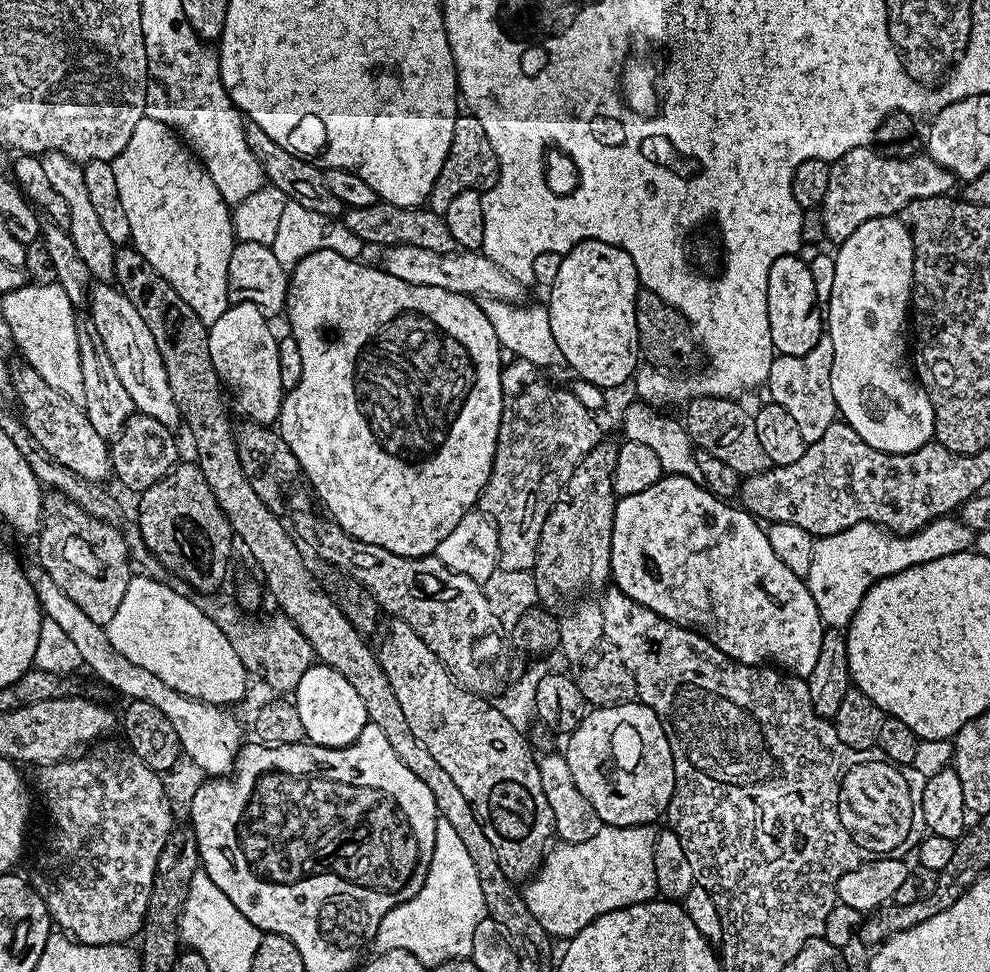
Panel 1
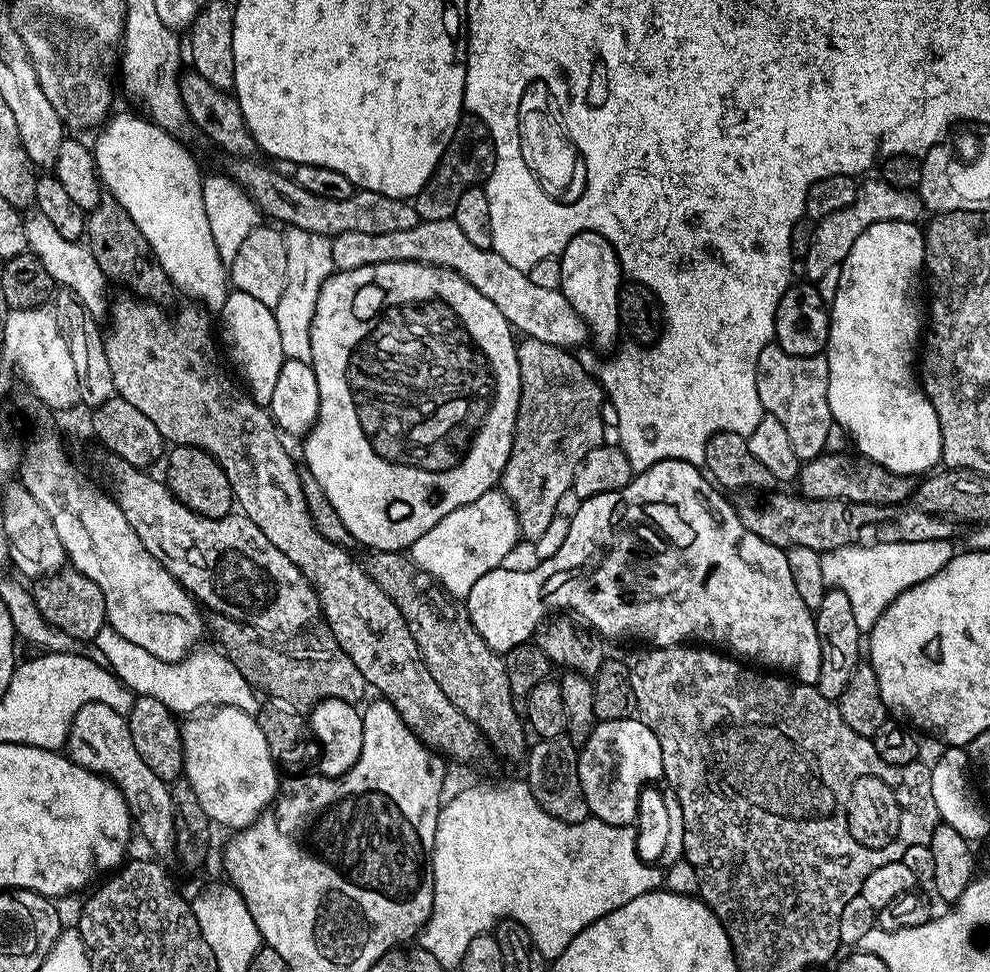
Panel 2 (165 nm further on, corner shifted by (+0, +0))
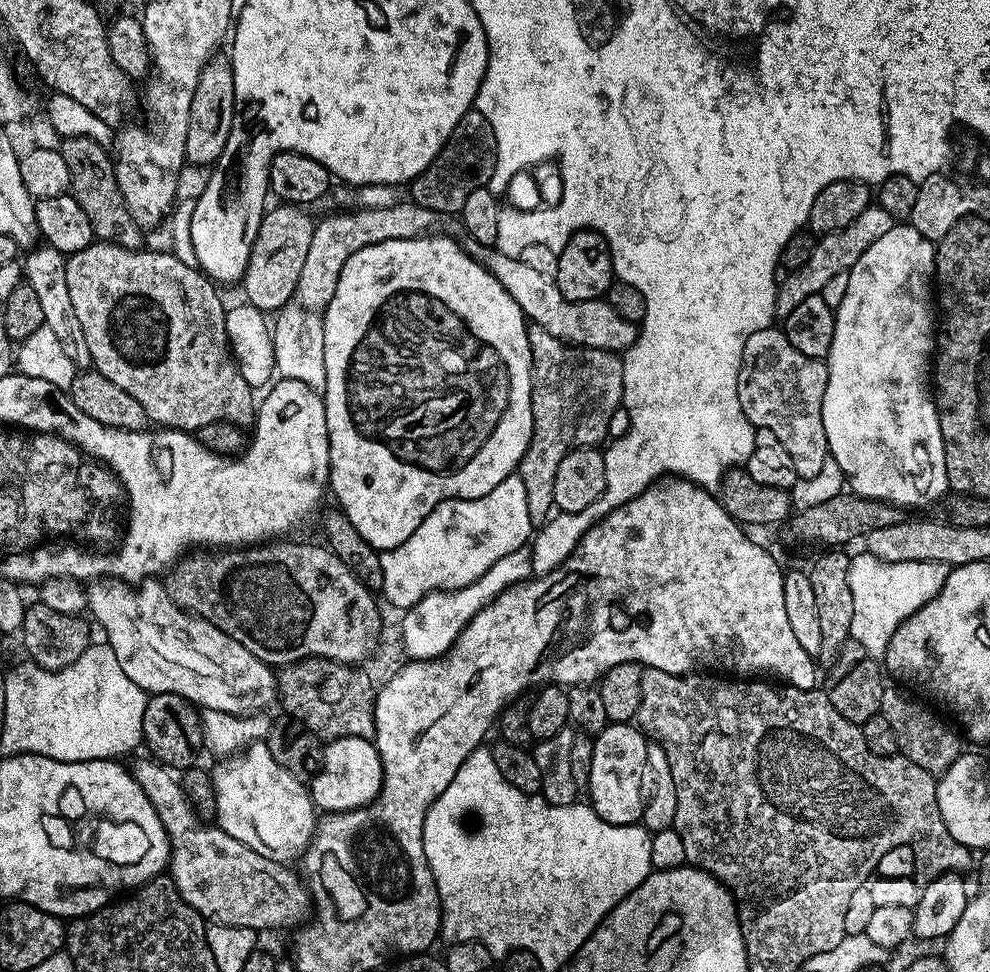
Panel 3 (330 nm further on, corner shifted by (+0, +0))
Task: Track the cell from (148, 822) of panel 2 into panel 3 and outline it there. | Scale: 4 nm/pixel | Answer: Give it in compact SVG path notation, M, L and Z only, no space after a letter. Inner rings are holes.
M155 759L136 760L130 764L132 777L142 786L142 790L162 818L162 826L168 835L170 849L170 875L176 884L178 894L205 921L213 924L225 924L235 928L292 928L303 925L309 919L313 907L311 895L305 881L291 872L287 863L271 861L255 850L250 850L242 842L224 833L215 823L201 820L194 806L186 798L184 787L180 785L177 773L165 768Z

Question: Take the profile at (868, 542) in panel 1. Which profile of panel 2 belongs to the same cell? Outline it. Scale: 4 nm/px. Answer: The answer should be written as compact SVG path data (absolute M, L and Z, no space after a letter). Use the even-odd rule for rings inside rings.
M949 541L886 542L876 545L846 545L822 555L822 578L825 585L842 590L850 598L854 610L854 622L858 622L861 633L872 631L874 622L882 618L882 610L898 598L910 586L926 582L930 574L938 574L954 555Z

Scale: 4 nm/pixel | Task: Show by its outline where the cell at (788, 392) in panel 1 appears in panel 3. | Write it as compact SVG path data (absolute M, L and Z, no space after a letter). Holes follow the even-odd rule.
M783 327L763 328L746 338L736 383L740 408L753 428L765 428L773 436L771 439L790 454L801 481L814 479L830 460L822 422L827 381L827 363L802 354L802 350L794 350Z

